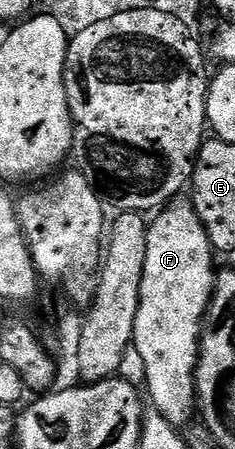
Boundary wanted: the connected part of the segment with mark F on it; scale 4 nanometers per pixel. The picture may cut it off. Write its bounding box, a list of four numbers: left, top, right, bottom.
[132,200,216,426]

